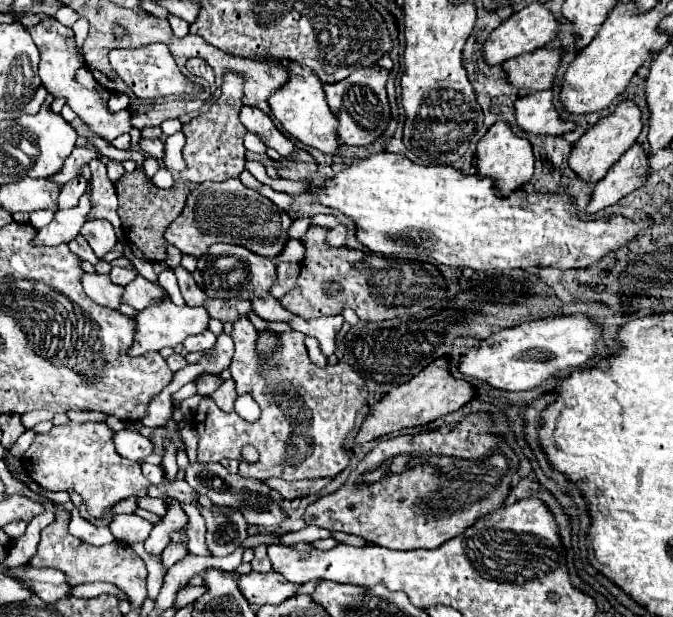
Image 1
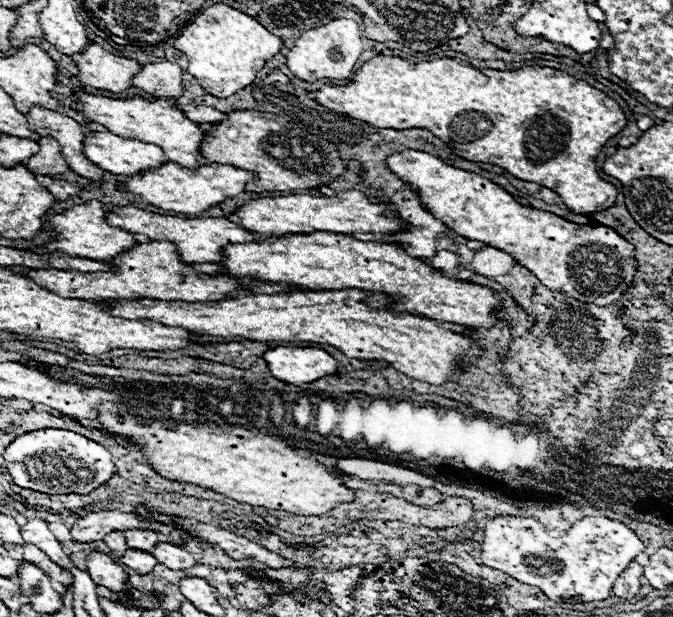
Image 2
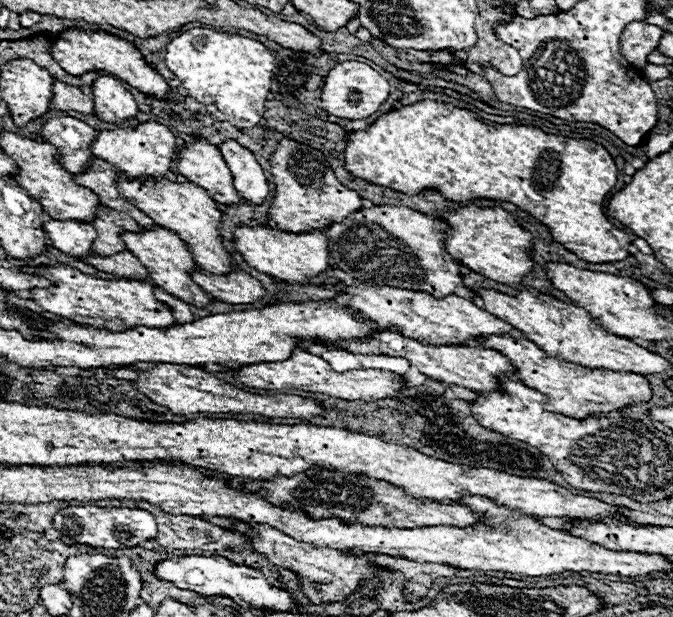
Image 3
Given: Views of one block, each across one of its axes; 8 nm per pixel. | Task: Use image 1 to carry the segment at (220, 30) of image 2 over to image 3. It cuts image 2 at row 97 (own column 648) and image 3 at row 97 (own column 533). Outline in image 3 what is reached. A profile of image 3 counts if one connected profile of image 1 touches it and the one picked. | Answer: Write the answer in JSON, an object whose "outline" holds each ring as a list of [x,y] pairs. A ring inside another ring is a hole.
{"outline":[[[192,28],[166,46],[166,66],[176,74],[188,94],[206,106],[214,120],[230,122],[240,130],[254,128],[262,120],[274,76],[272,50],[262,42],[240,34]]]}

